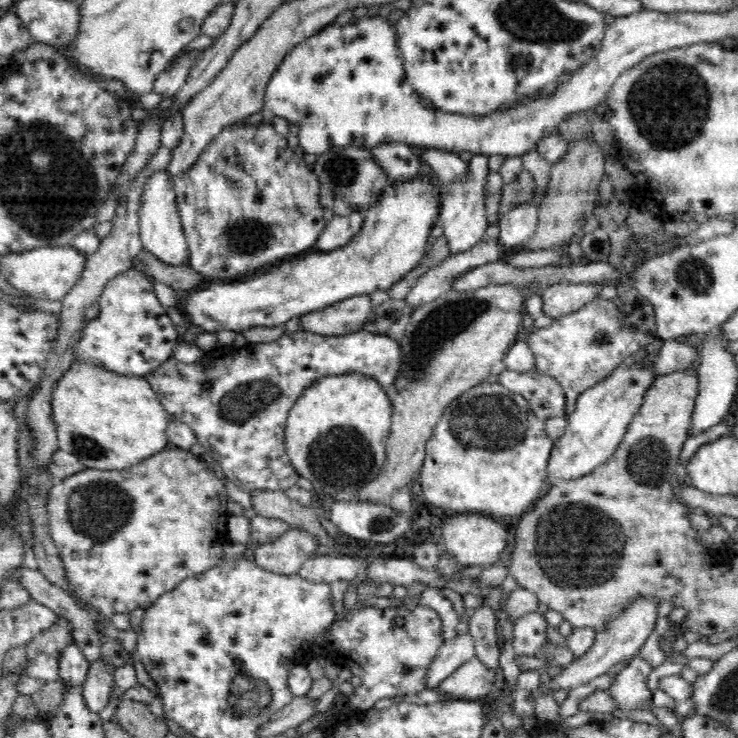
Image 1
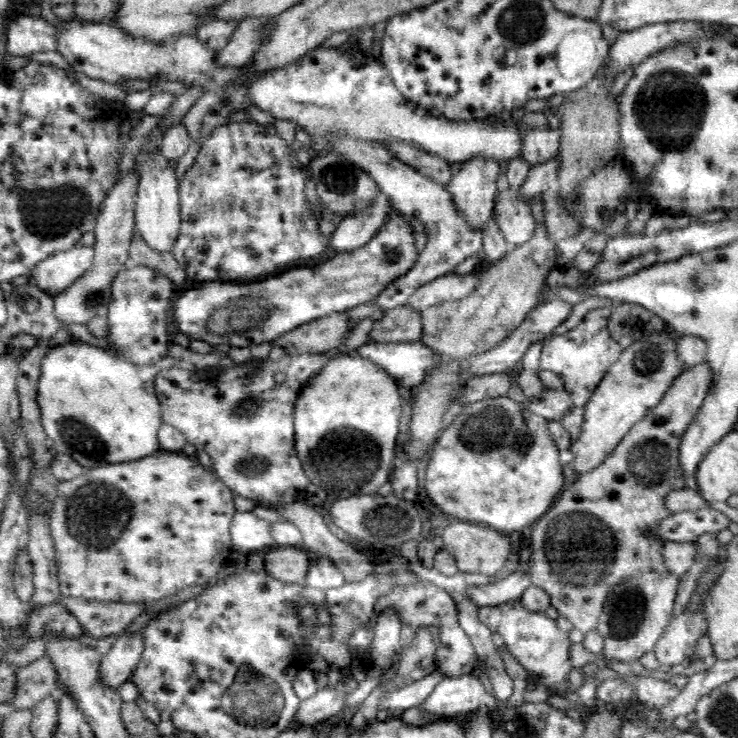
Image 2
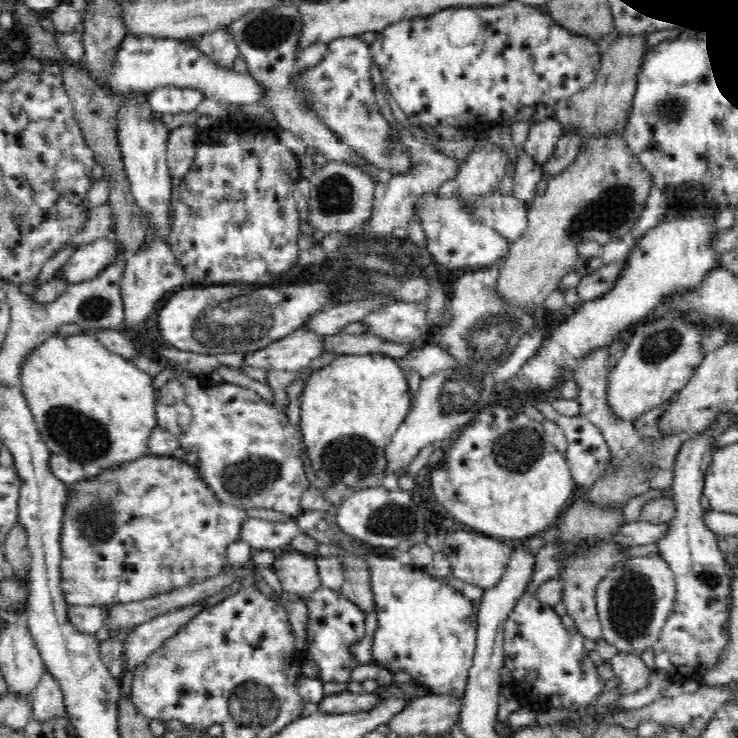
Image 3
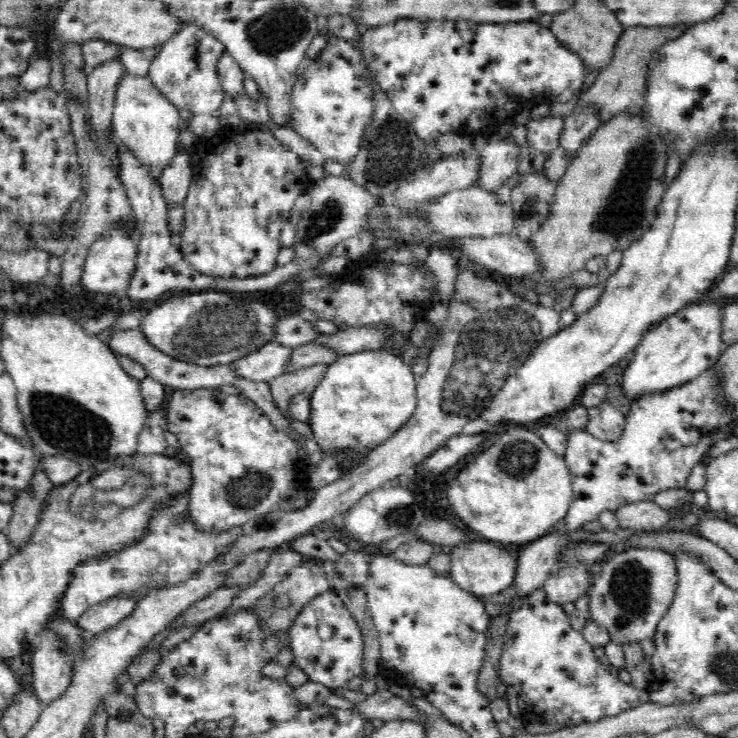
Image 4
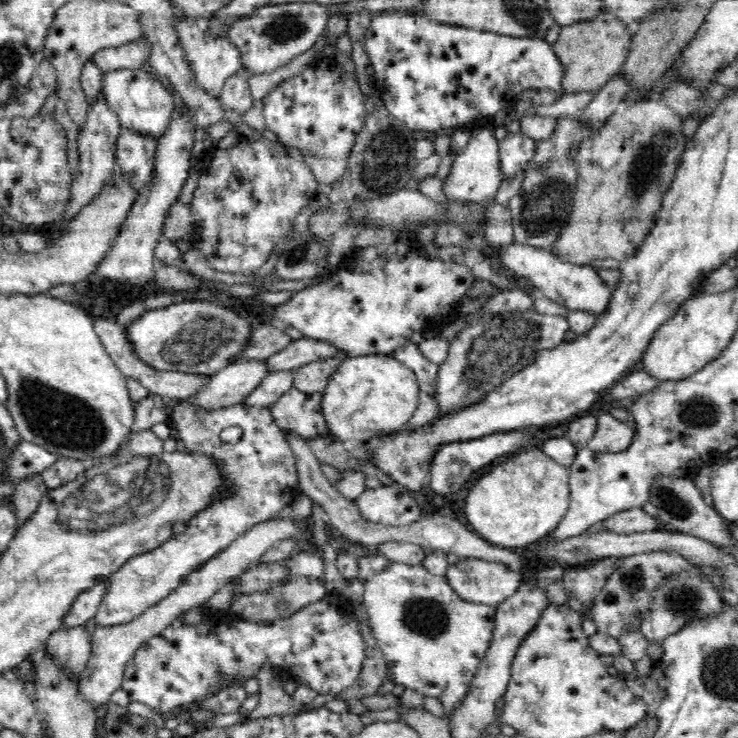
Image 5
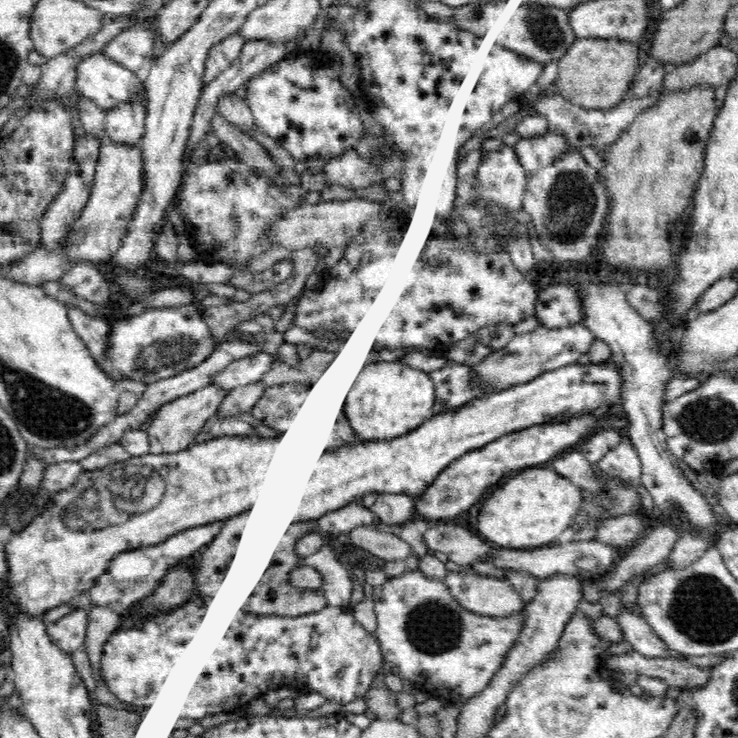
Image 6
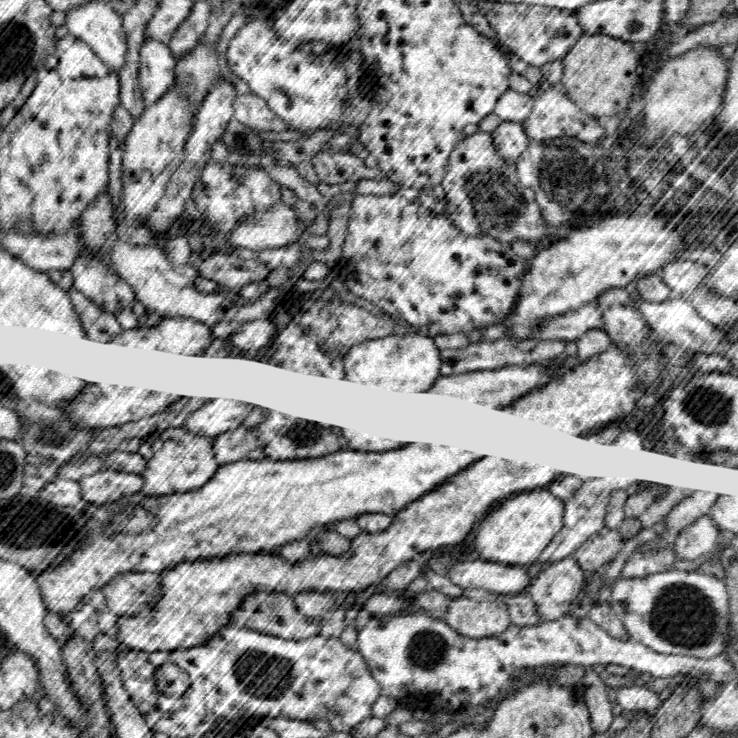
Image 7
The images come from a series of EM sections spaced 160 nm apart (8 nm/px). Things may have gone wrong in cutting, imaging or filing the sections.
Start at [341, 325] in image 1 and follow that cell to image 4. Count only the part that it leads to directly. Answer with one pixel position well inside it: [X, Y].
[269, 362]

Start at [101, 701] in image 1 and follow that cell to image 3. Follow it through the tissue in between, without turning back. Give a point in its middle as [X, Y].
[150, 636]

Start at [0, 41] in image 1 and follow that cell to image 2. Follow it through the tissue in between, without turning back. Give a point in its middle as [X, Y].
[28, 35]

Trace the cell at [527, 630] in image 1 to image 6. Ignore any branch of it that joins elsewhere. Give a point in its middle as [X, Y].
[574, 709]

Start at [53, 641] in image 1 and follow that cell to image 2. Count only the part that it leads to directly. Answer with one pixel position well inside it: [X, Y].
[38, 680]

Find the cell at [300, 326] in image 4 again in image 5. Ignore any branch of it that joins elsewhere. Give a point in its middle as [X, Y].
[266, 341]

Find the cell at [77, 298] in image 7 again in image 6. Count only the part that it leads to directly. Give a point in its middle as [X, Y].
[93, 331]

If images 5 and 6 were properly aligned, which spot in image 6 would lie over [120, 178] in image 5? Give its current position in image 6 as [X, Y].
[106, 171]

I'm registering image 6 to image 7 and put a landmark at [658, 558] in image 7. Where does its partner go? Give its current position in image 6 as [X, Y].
[672, 553]

